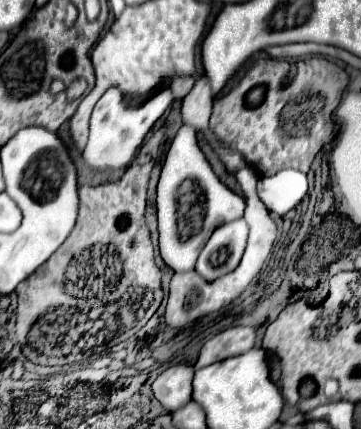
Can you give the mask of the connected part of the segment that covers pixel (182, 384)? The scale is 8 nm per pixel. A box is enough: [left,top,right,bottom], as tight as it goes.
[152,365,194,413]

